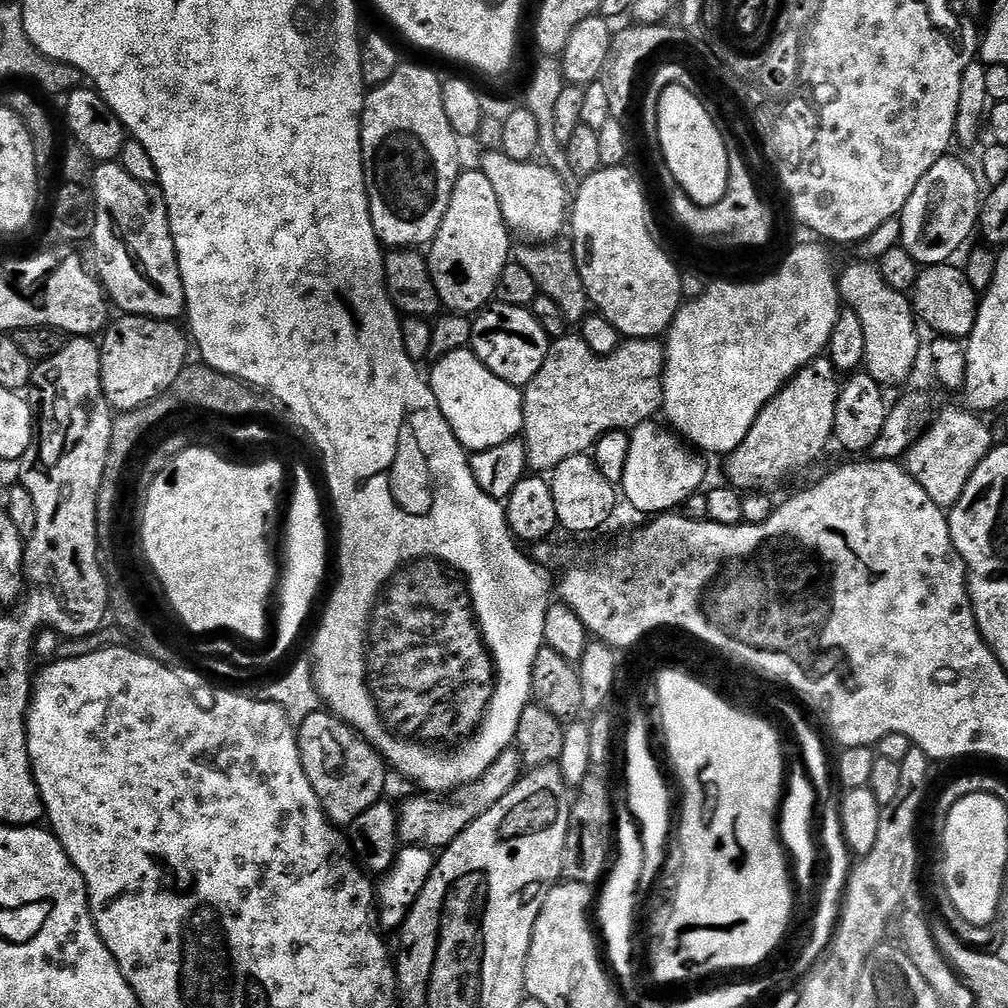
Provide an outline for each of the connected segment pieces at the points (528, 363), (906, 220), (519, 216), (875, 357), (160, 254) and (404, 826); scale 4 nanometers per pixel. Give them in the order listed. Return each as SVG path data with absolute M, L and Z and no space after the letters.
M496 302L475 317L470 347L483 364L498 374L498 378L510 382L515 388L523 389L535 378L538 370L542 370L550 338L528 308Z
M955 155L943 156L937 164L930 166L930 170L914 186L914 194L906 202L904 211L900 213L900 244L921 266L930 264L946 264L953 259L952 255L971 238L972 232L977 231L980 223L980 205L982 203L982 191L980 192L981 181L977 173L967 168L960 160L955 160Z
M504 151L484 152L481 155L479 171L490 178L490 186L494 186L494 194L498 194L498 206L502 206L502 218L508 224L509 229L517 237L528 242L552 242L557 239L560 231L565 231L566 221L570 216L570 188L554 174L554 170L543 162L533 162L532 160L515 161L508 158Z
M864 263L868 264L852 264L844 273L839 273L840 298L847 307L856 311L862 322L862 334L866 334L863 367L881 386L904 384L916 368L916 359L922 356L918 317L911 299L890 287L875 263Z
M100 162L95 167L90 187L96 203L96 225L90 244L96 247L100 261L95 271L109 301L124 314L179 321L186 312L184 287L163 192L130 178L118 162Z
M513 746L499 755L499 758L490 766L490 769L486 770L486 774L480 780L457 789L453 798L416 794L420 796L404 801L397 809L399 826L397 839L406 846L421 844L424 848L433 850L447 848L462 830L473 824L491 806L496 805L516 785L522 775L522 765L523 760L519 749Z

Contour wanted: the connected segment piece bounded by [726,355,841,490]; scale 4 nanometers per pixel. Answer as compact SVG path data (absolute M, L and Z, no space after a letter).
M827 355L812 360L761 410L754 426L750 426L750 434L746 434L742 446L727 453L727 483L737 490L768 490L771 484L780 484L787 476L792 476L795 472L802 471L807 464L814 463L827 450L828 443L830 445L833 443L834 410L838 402L840 386L838 373Z

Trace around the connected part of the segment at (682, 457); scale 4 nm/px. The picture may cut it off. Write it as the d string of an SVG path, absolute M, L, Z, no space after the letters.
M650 419L631 429L622 496L636 512L668 514L679 509L676 508L679 504L686 503L703 486L704 464L671 427L656 423L655 419Z

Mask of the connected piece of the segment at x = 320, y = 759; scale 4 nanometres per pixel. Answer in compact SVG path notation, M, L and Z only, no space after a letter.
M327 710L310 714L298 725L296 734L302 758L302 770L318 794L318 802L328 819L337 826L350 826L358 814L366 814L370 806L381 803L388 784L389 765L383 756L353 730L345 720Z

